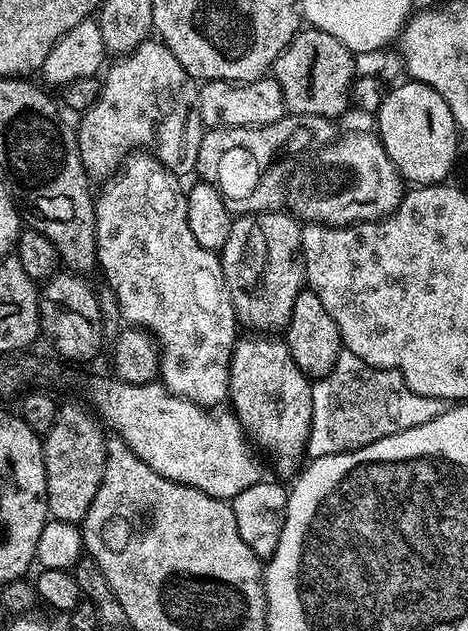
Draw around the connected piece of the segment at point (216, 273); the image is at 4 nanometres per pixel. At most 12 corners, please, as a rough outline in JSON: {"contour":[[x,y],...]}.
{"contour":[[134,151],[95,197],[117,312],[160,384],[229,396],[239,322],[186,190]]}

